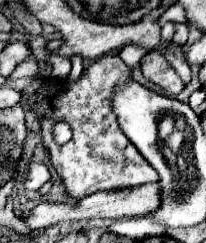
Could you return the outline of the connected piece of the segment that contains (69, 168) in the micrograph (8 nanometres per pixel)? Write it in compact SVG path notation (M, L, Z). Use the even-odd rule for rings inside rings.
M105 54L97 62L93 62L71 86L67 82L53 82L49 78L35 78L23 90L27 102L39 114L39 124L43 130L45 148L51 154L51 164L61 176L67 194L77 200L99 190L157 182L157 172L153 172L153 168L145 164L145 158L121 132L117 116L111 110L113 90L117 88L117 84L129 80L129 66L117 54ZM55 122L67 122L73 130L73 138L63 146L53 140L51 132Z

